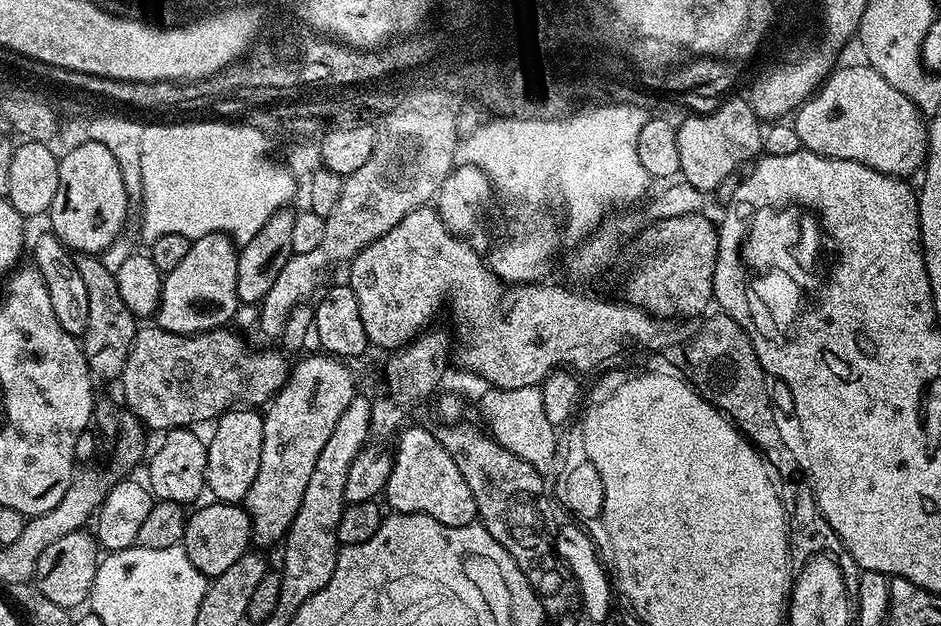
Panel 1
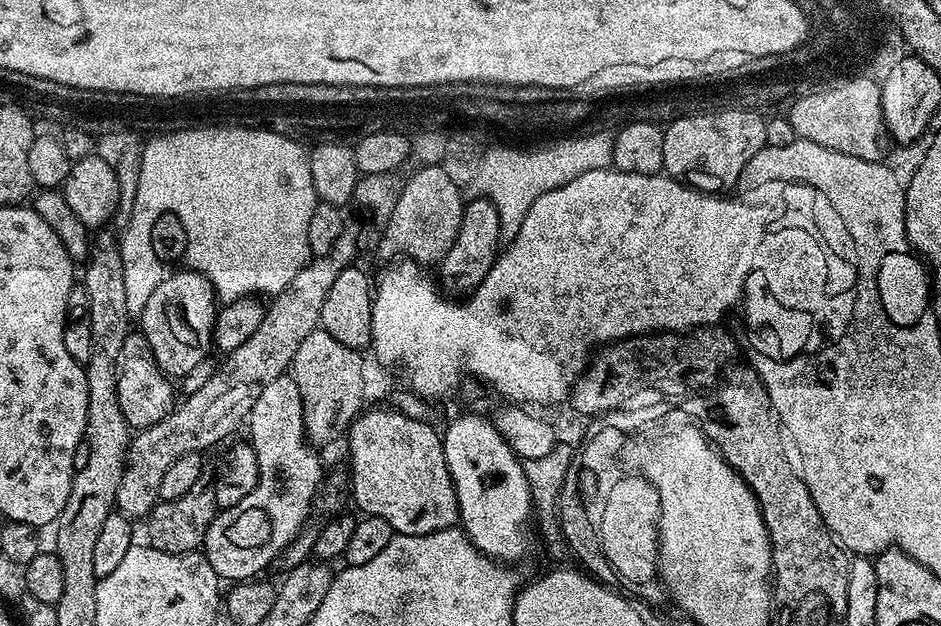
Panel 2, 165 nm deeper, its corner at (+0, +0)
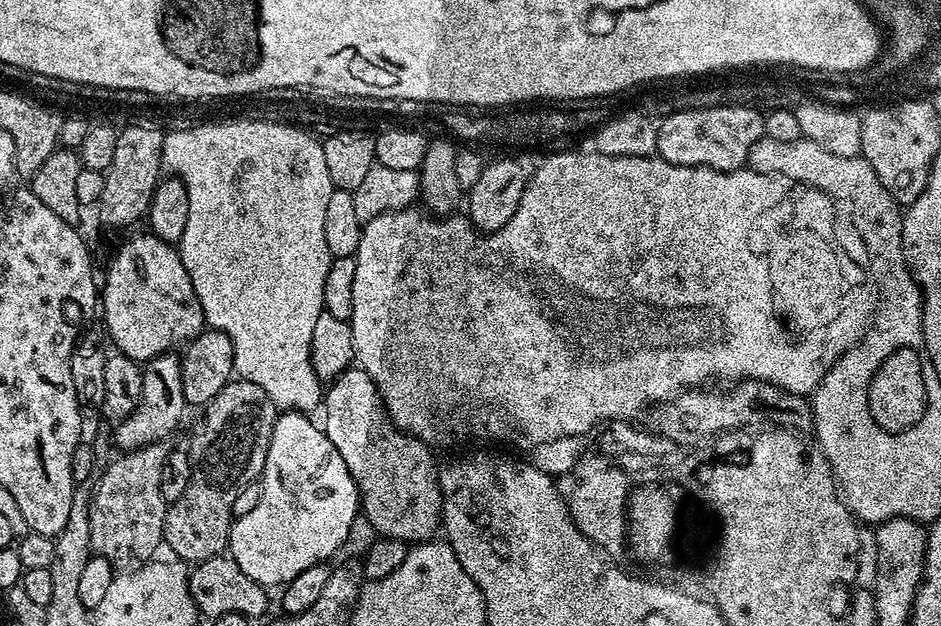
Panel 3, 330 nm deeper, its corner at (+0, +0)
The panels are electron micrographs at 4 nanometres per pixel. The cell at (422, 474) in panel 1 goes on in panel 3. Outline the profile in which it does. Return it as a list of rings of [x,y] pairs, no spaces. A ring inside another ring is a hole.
[[[348,368],[327,385],[322,396],[323,412],[324,433],[330,438],[334,450],[342,454],[342,462],[346,462],[346,470],[350,470],[358,486],[362,516],[363,519],[368,519],[369,526],[380,536],[398,538],[405,542],[427,542],[433,539],[441,527],[444,511],[444,499],[440,493],[440,472],[438,467],[436,468],[435,458],[432,457],[433,449],[396,427],[396,423],[384,409],[374,382],[364,368]]]

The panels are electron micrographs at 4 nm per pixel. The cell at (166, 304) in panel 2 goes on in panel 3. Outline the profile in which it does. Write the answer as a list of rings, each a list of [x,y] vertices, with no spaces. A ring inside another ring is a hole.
[[[164,352],[161,356],[156,356],[147,361],[142,368],[142,398],[138,402],[138,406],[130,415],[115,426],[116,440],[114,436],[114,444],[120,447],[121,453],[133,452],[136,448],[145,448],[147,444],[159,444],[167,441],[168,435],[175,430],[180,424],[180,419],[184,416],[186,405],[184,395],[182,394],[182,366],[180,365],[180,356],[172,352]]]

